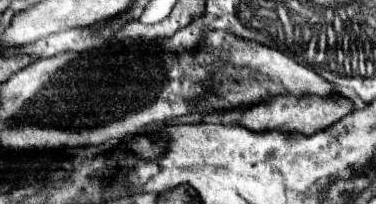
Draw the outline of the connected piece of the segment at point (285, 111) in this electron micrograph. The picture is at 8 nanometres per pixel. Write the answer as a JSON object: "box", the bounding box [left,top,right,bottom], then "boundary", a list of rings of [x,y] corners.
{"box":[240,96,352,136],"boundary":[[[276,96],[270,102],[250,106],[242,118],[240,124],[248,130],[260,130],[260,132],[288,132],[288,134],[304,134],[312,136],[314,132],[320,132],[332,124],[336,124],[340,118],[352,112],[352,102],[344,96],[332,96],[332,98],[318,98],[318,96],[304,96],[296,100],[294,96]]]}

